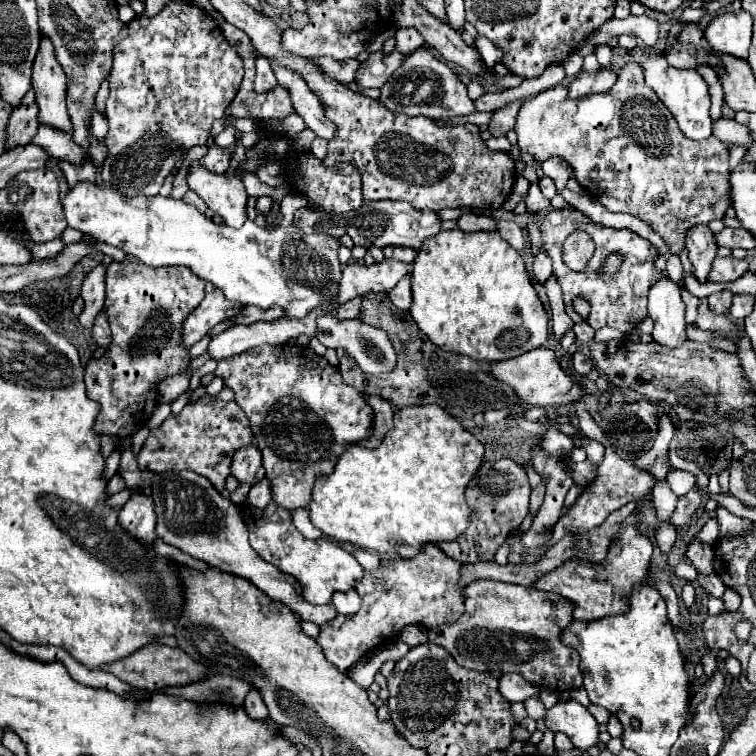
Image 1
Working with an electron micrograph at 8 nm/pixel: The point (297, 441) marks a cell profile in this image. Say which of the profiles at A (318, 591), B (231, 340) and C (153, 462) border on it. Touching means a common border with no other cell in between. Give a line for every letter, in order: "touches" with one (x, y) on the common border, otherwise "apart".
A: touches (281, 507)
B: touches (254, 347)
C: touches (243, 411)

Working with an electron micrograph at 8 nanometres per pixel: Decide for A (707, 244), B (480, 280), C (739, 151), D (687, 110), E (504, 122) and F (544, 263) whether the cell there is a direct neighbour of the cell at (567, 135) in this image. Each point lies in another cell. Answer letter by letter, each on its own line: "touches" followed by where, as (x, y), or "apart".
A: touches (690, 229)
B: apart
C: touches (728, 158)
D: touches (669, 109)
E: touches (517, 114)
F: apart

